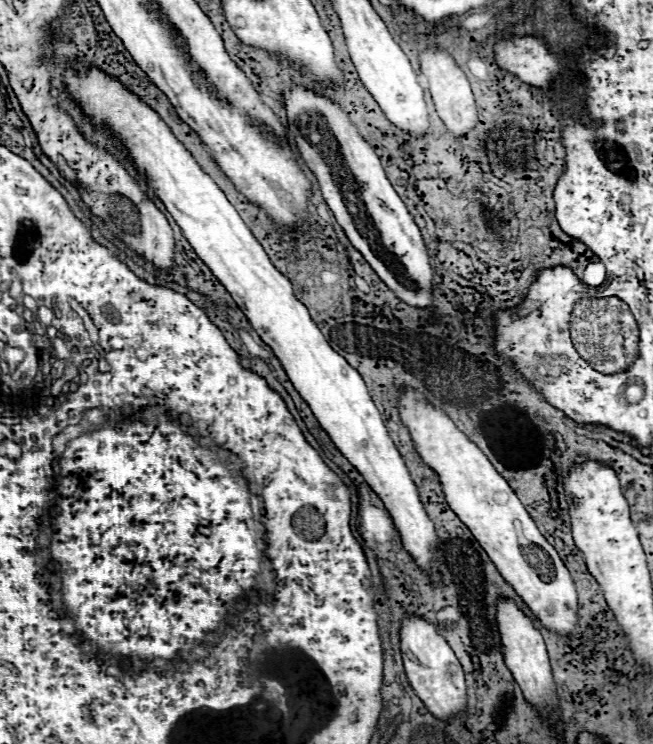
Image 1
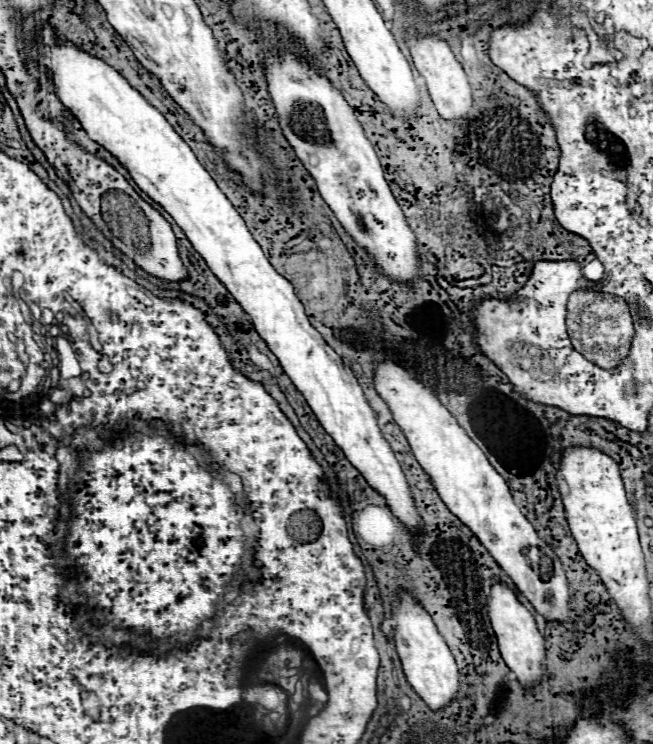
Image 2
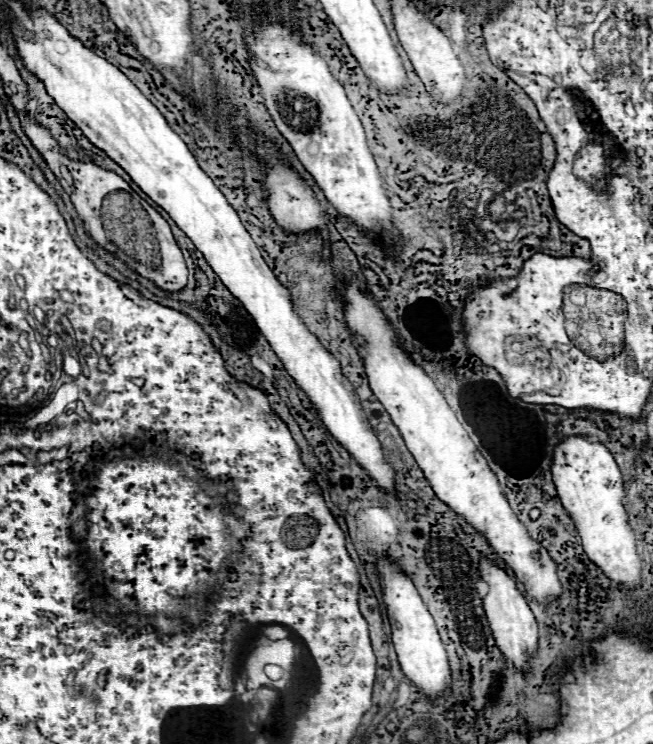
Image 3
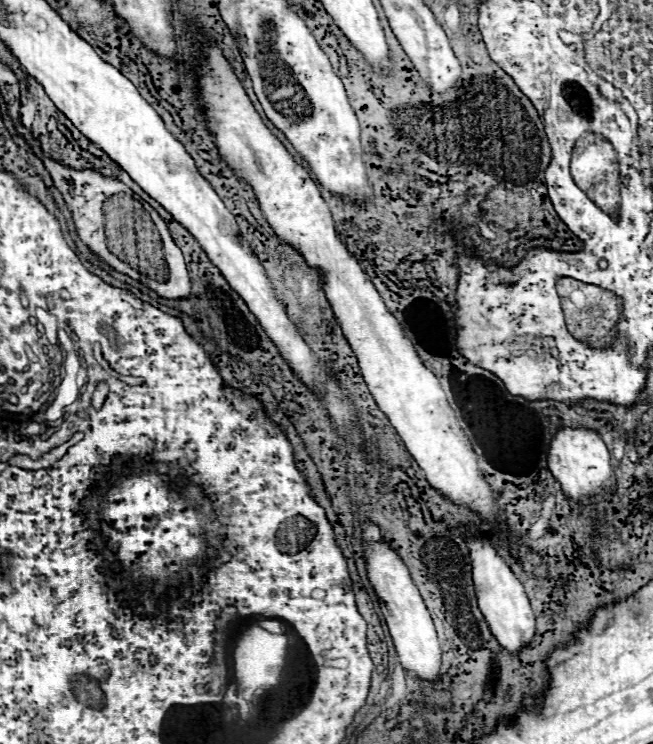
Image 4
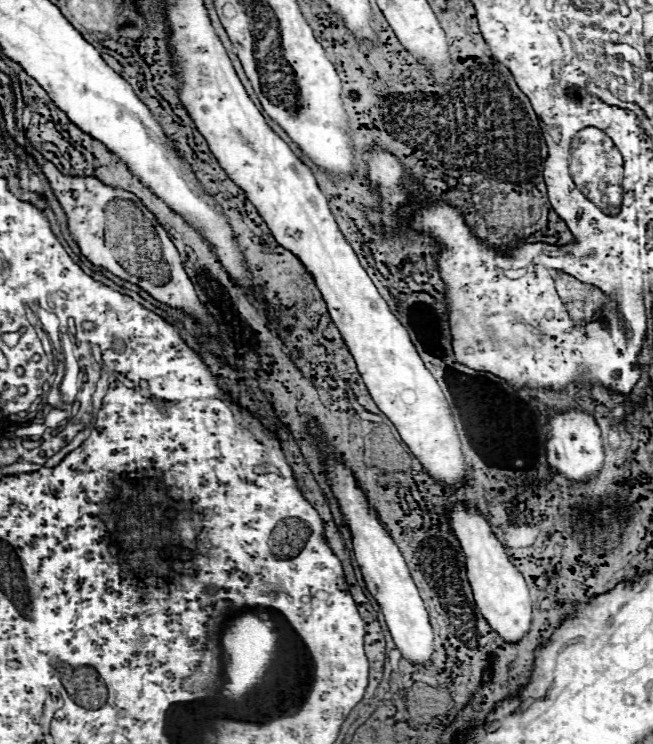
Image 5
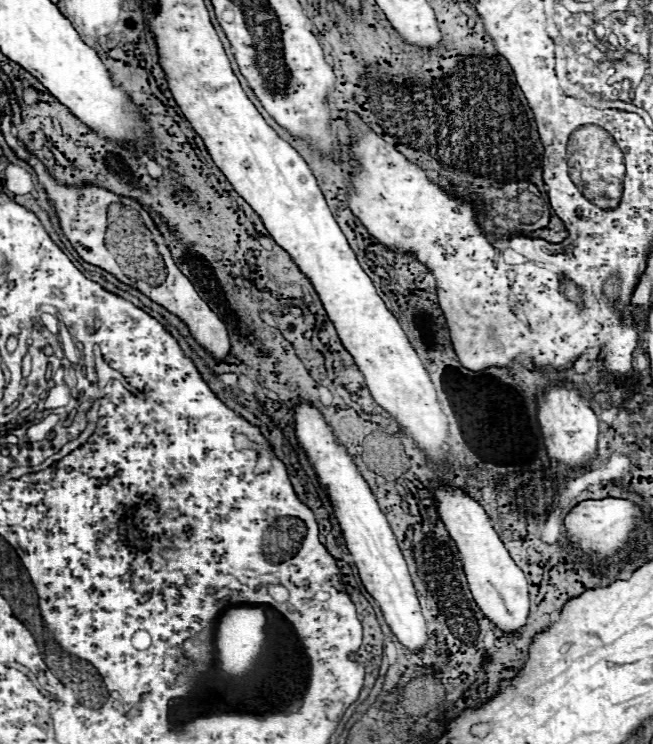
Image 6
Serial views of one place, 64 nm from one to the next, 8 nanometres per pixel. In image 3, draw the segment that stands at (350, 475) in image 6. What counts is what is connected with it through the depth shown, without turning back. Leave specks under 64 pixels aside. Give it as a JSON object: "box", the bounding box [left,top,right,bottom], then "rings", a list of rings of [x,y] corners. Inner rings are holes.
{"box":[376,558,452,700],"rings":[[[380,558],[376,568],[382,578],[380,584],[384,592],[388,620],[392,626],[392,642],[398,652],[398,662],[402,666],[402,672],[424,696],[428,696],[430,700],[438,700],[446,692],[452,690],[452,670],[450,670],[450,662],[448,662],[444,644],[436,632],[434,620],[430,612],[426,610],[414,584],[408,580],[408,576],[398,566],[394,566],[386,558]]]}

